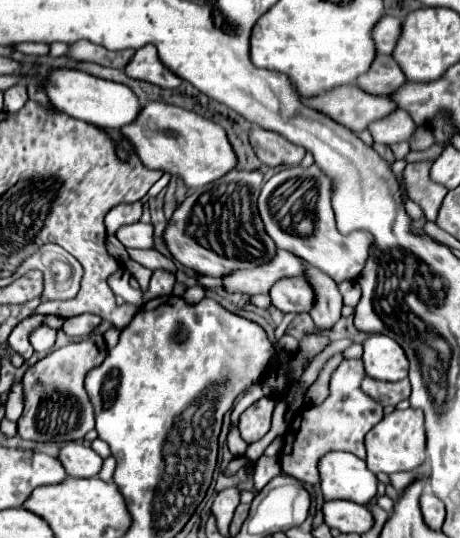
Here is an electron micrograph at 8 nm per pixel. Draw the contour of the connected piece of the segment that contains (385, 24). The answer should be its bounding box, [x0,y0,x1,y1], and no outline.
[374,16,402,54]

